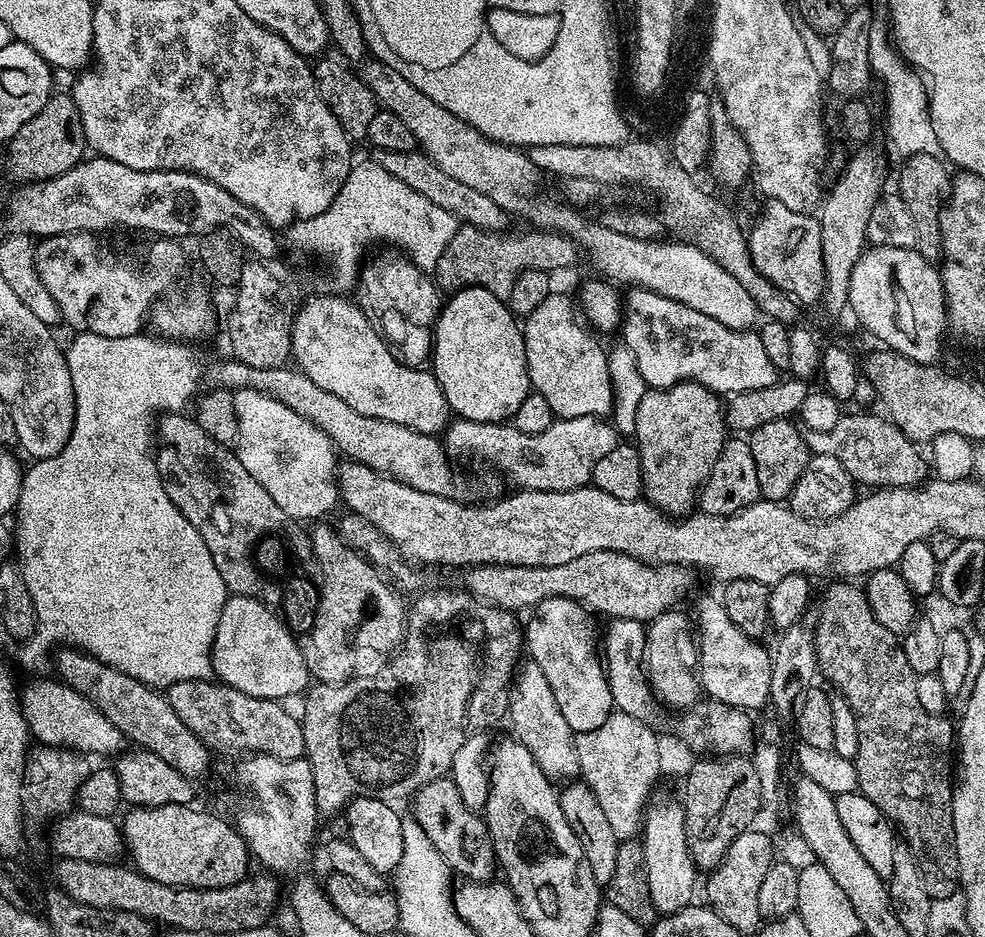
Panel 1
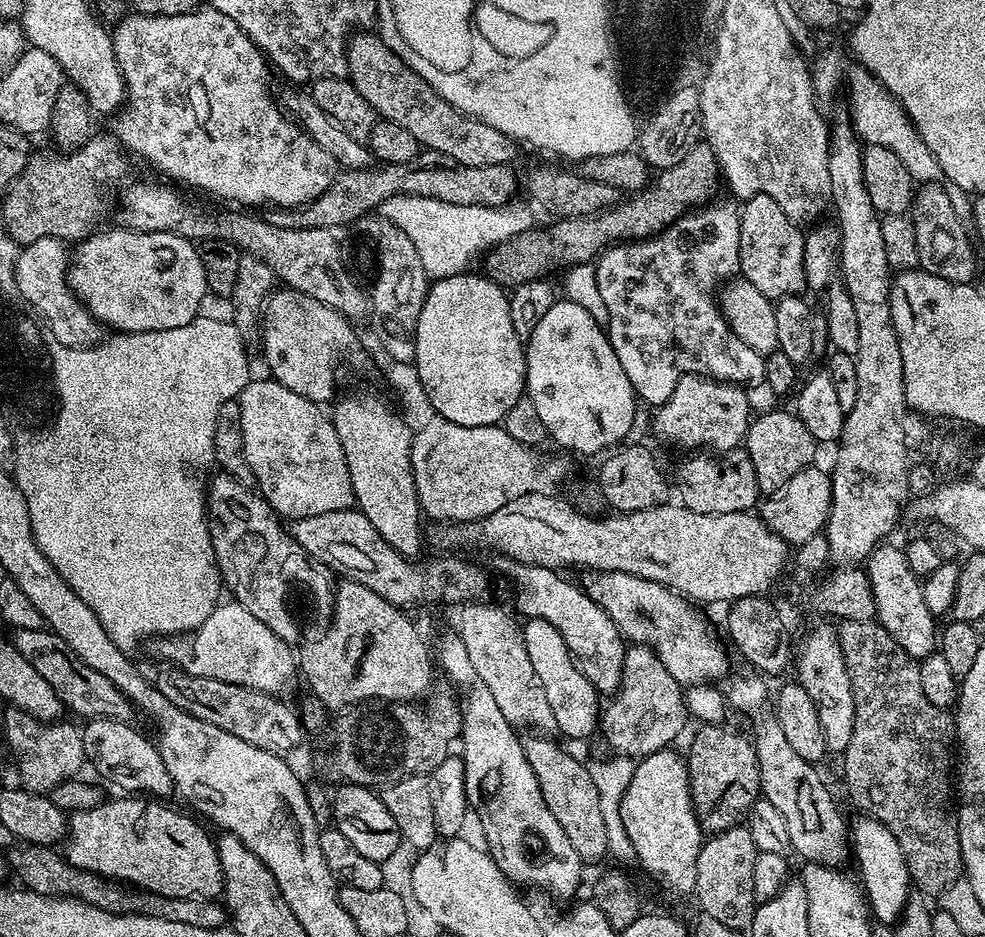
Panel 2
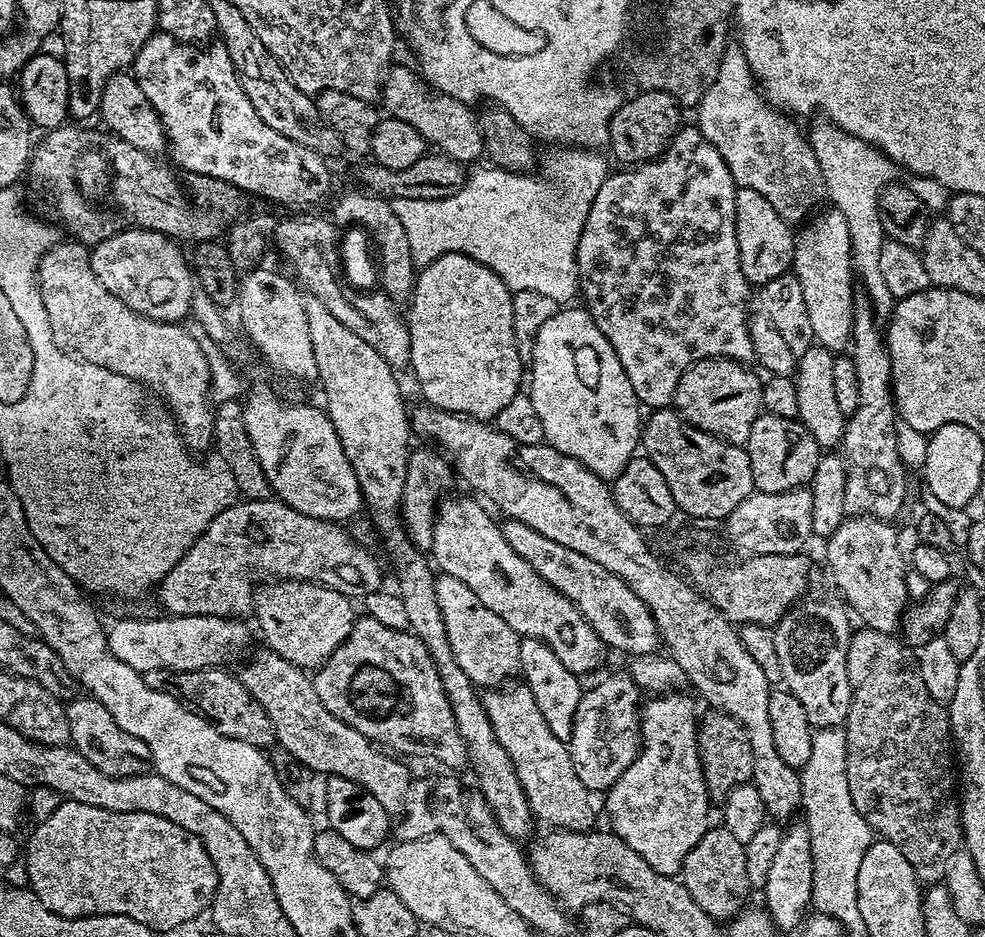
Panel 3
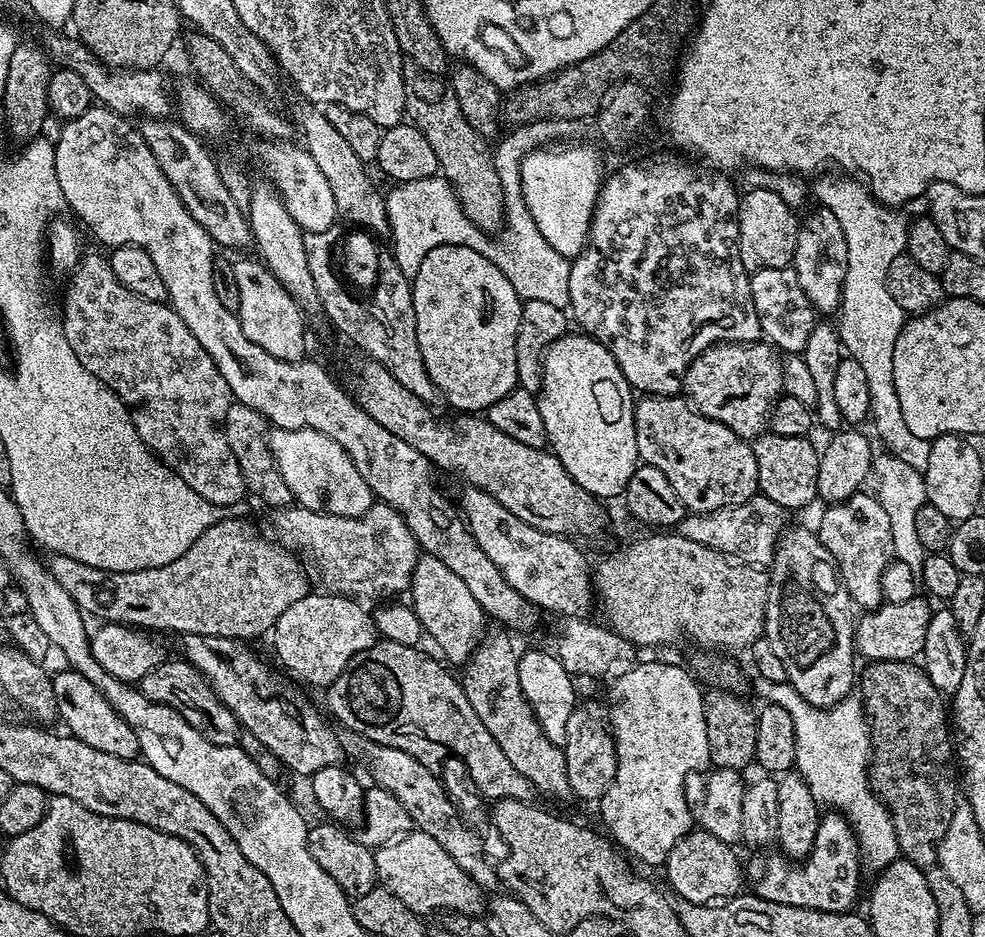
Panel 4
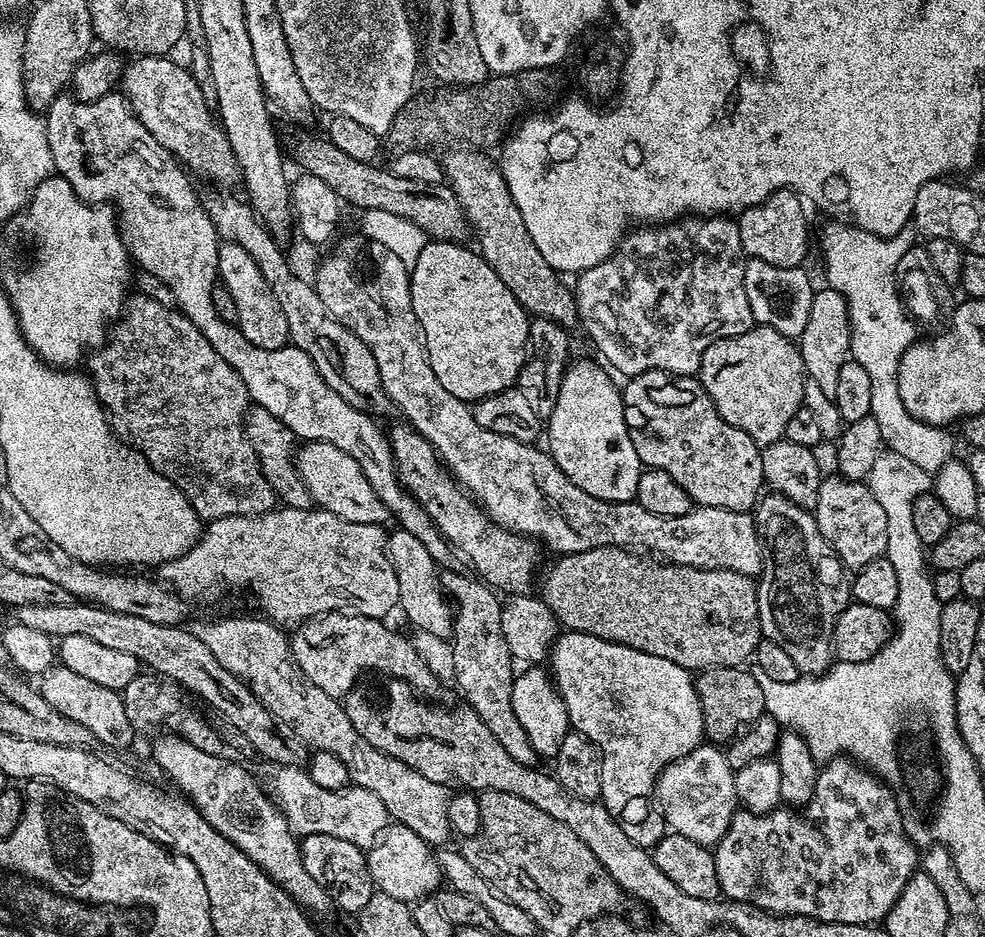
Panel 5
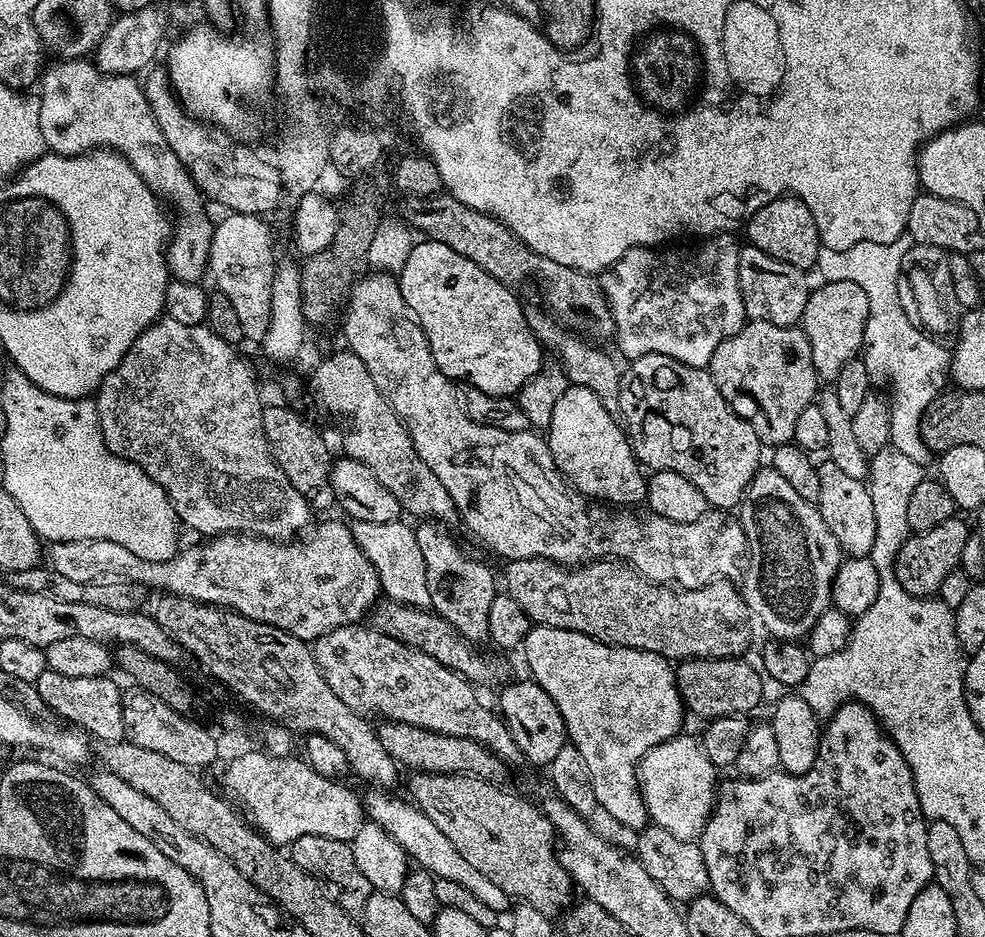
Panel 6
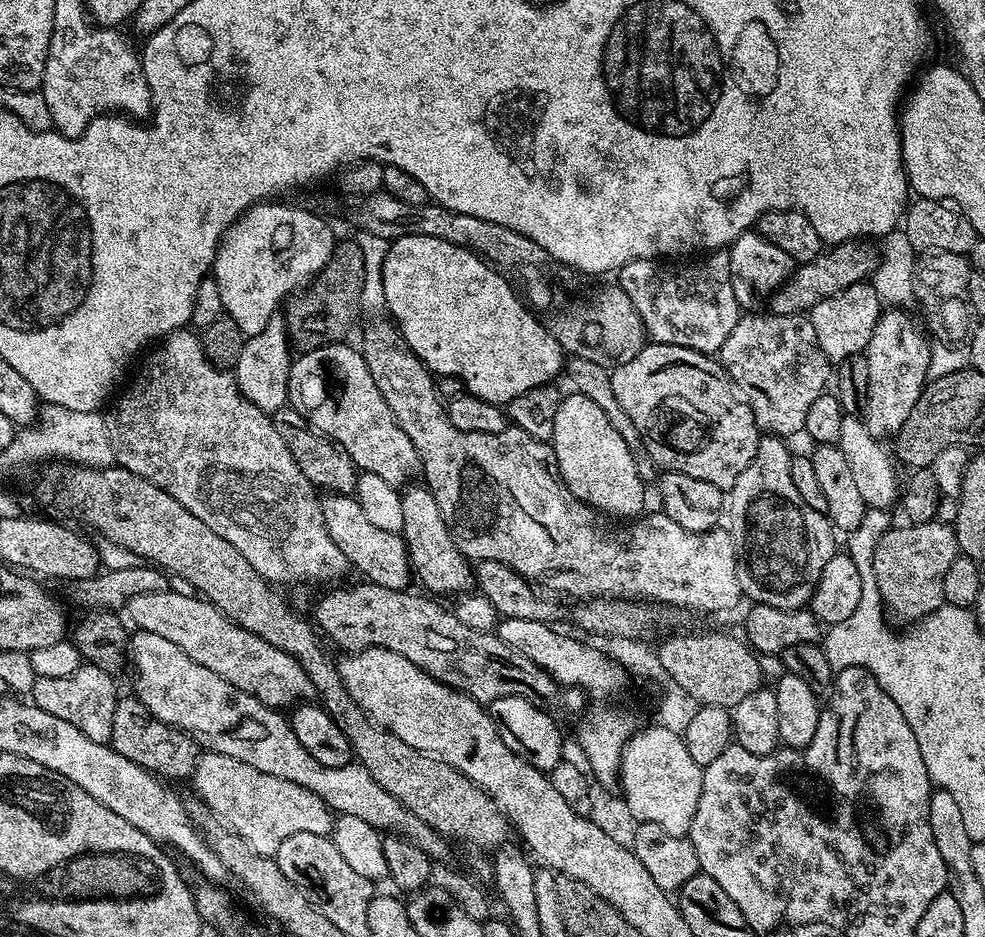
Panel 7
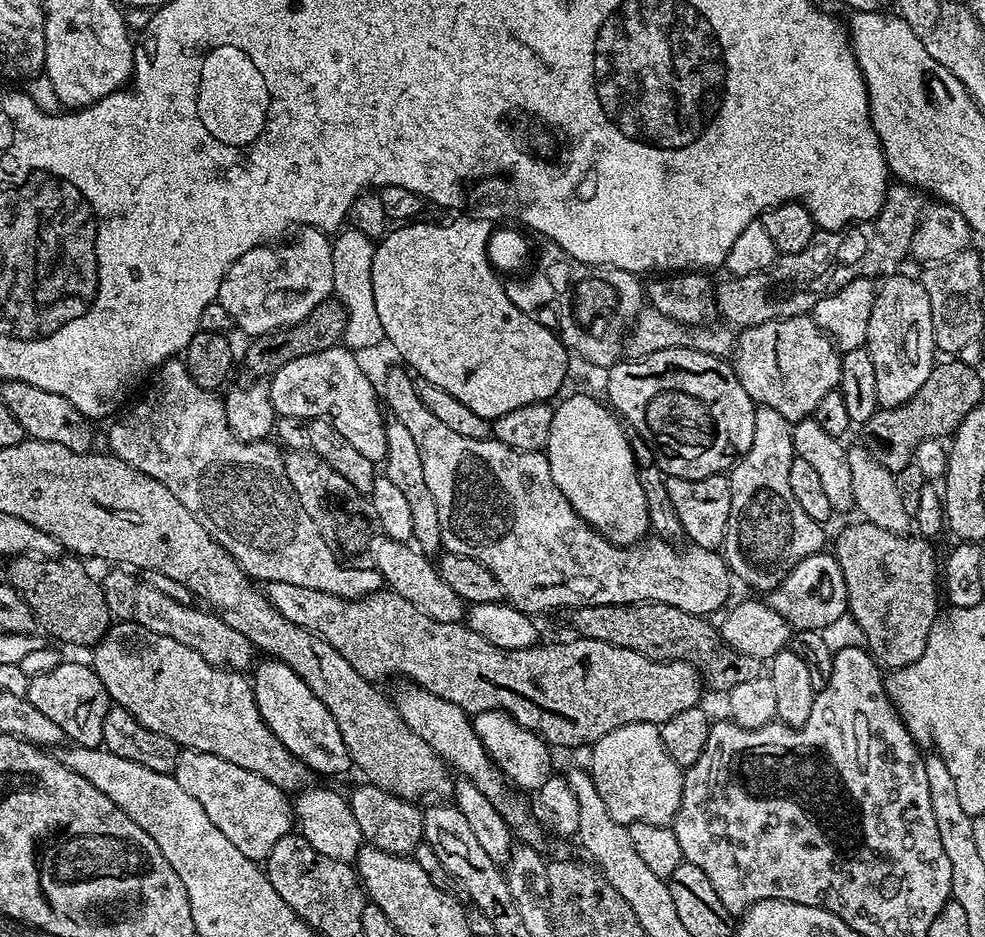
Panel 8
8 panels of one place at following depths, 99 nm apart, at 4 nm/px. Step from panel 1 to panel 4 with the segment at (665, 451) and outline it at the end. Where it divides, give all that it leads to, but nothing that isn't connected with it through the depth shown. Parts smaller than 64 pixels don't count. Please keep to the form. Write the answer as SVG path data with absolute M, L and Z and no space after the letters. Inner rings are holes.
M767 342L713 344L690 362L690 366L684 372L682 392L692 407L706 418L714 422L722 422L722 426L732 428L734 434L755 438L769 427L772 405L784 392L784 365L781 353Z

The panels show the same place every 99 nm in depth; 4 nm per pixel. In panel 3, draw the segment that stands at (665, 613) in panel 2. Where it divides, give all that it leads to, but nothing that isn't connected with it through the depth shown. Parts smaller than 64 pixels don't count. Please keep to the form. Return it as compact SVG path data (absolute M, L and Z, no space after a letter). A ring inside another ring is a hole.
M505 519L502 527L506 542L510 542L514 554L526 558L530 566L554 590L558 590L575 606L590 626L598 634L598 638L609 649L617 648L620 652L628 652L629 657L650 656L658 648L658 631L656 622L646 602L622 582L606 566L598 566L594 558L586 558L586 554L578 554L578 550L570 550L570 546L561 546L558 542L546 538L546 534L538 534L530 526L517 520Z

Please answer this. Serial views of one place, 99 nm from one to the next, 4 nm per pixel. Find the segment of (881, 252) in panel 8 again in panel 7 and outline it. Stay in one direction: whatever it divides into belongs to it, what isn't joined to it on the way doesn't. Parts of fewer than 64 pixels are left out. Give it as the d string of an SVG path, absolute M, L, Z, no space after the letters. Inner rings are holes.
M855 243L835 245L831 250L821 251L810 262L799 265L793 271L792 277L783 288L779 288L770 297L771 315L795 316L807 313L822 298L830 298L842 290L846 290L851 284L867 281L878 267L878 252L872 248L856 248Z

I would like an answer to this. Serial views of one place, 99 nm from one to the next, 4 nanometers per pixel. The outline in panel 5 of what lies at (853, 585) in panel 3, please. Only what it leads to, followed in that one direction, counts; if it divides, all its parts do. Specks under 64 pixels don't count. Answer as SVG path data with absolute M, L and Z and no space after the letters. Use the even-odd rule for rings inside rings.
M839 474L825 475L820 481L818 502L814 509L816 525L826 542L836 552L845 569L859 570L881 559L888 551L886 542L886 513L867 483L846 480Z

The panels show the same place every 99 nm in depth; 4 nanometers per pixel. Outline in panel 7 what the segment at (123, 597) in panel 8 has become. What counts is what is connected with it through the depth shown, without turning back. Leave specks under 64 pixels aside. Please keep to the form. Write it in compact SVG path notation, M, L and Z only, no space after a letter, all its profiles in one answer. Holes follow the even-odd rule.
M169 590L134 594L126 605L127 619L132 619L141 632L158 634L174 642L174 646L194 658L198 666L214 670L214 674L226 678L230 686L238 686L238 690L258 697L267 708L284 710L293 702L307 701L313 695L314 689L306 670L302 670L299 662L286 654L286 650L278 650L278 646L272 646L266 638L260 638L258 634L236 624L210 601L184 592Z

